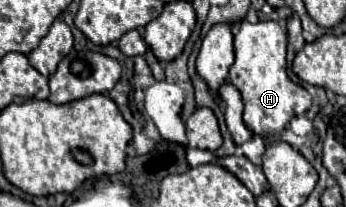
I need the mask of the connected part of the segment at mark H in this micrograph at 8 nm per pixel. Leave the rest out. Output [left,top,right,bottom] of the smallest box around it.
[229,22,311,136]

